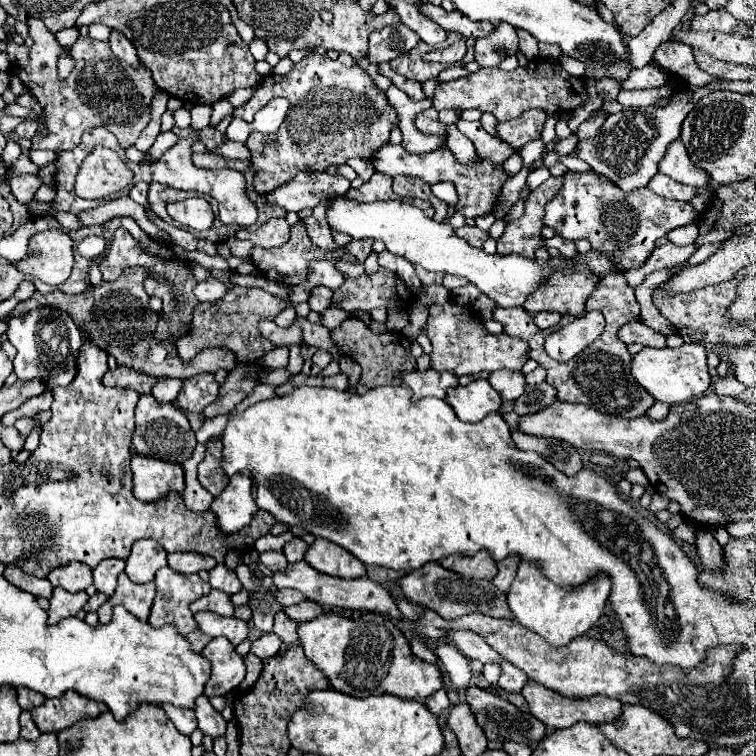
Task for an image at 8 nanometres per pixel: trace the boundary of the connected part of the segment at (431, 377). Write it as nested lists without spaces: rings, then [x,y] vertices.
[[[427,369],[427,371],[413,371],[413,373],[397,373],[397,377],[401,377],[401,381],[413,391],[413,401],[419,401],[427,395],[445,399],[447,389],[440,382],[441,373]]]

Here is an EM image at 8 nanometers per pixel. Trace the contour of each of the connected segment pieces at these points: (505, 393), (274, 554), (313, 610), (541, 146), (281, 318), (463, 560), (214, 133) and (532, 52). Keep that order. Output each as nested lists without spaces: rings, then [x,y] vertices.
[[[495,371],[489,375],[489,383],[495,391],[499,391],[503,401],[515,401],[525,387],[525,377],[521,371]]]
[[[265,551],[265,553],[259,555],[259,559],[261,559],[261,563],[263,563],[265,567],[269,567],[273,573],[285,571],[285,567],[287,567],[287,559],[285,559],[285,555],[283,555],[281,551]]]
[[[303,601],[303,603],[297,603],[297,605],[285,607],[285,613],[287,613],[287,617],[291,617],[297,623],[305,623],[305,621],[319,617],[323,613],[323,609],[321,609],[321,605],[317,605],[313,601]]]
[[[539,137],[537,141],[529,141],[529,145],[525,145],[525,147],[521,147],[519,149],[519,155],[523,157],[523,163],[525,163],[525,167],[529,167],[529,165],[533,165],[533,161],[537,161],[541,155],[543,155],[543,151],[545,151],[545,143],[543,143],[543,139]]]
[[[288,307],[275,317],[274,322],[280,327],[289,327],[295,319],[296,312],[294,308]]]
[[[481,551],[473,557],[445,557],[439,561],[439,565],[443,565],[445,569],[451,569],[463,577],[471,577],[471,579],[493,579],[497,573],[495,561],[489,557],[487,551]]]
[[[209,126],[199,132],[199,140],[206,145],[209,151],[214,150],[222,143],[223,140],[219,136],[223,136],[222,133]]]
[[[519,29],[519,51],[531,61],[531,59],[537,59],[539,57],[539,47],[537,47],[537,39],[531,37],[527,31]]]

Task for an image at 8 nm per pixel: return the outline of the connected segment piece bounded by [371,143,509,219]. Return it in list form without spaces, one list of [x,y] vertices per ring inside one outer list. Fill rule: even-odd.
[[[383,145],[383,149],[373,153],[371,159],[375,171],[385,173],[389,177],[397,177],[397,175],[409,175],[409,177],[419,177],[421,181],[425,181],[427,185],[435,185],[441,181],[451,181],[455,185],[457,191],[457,203],[453,205],[453,209],[457,213],[461,213],[463,217],[481,217],[487,215],[495,209],[497,197],[503,189],[503,183],[509,179],[509,173],[505,173],[501,163],[491,163],[491,161],[479,161],[479,163],[469,163],[463,165],[455,159],[455,155],[451,153],[451,149],[441,147],[429,153],[409,153],[403,149],[403,145]]]

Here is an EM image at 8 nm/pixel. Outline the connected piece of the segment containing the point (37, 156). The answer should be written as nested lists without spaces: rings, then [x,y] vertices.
[[[29,151],[29,157],[31,157],[31,161],[37,165],[37,167],[43,167],[43,165],[47,165],[47,163],[51,163],[55,157],[57,157],[57,153],[55,151]]]

